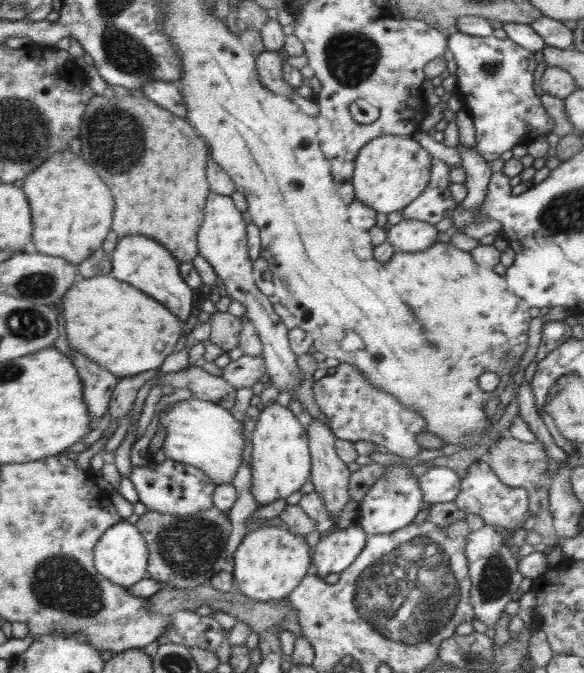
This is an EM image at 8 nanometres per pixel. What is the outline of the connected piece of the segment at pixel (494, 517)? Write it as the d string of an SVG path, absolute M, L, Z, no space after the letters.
M485 459L474 462L461 480L461 489L453 501L464 514L480 516L485 523L503 530L507 538L512 538L514 531L524 526L531 518L527 491L502 483Z

